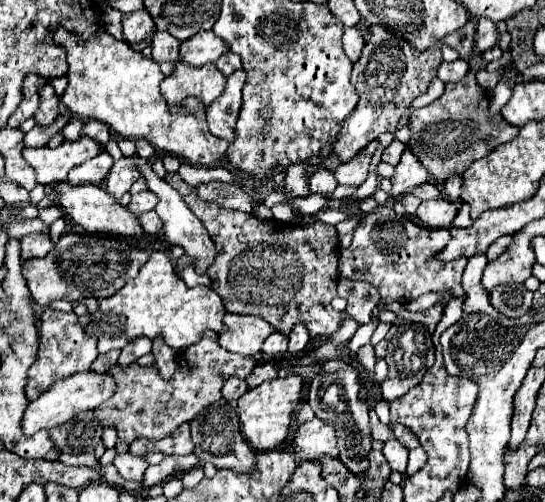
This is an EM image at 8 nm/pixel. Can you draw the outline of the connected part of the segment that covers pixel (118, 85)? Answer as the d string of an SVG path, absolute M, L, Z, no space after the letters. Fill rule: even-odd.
M64 28L54 32L54 42L68 52L68 88L62 94L62 104L78 118L94 118L106 122L124 138L146 138L156 148L178 156L190 164L212 166L228 150L228 142L210 134L206 114L198 112L198 102L190 102L190 110L172 116L160 94L160 66L132 50L126 42L100 30L90 40L82 40Z

